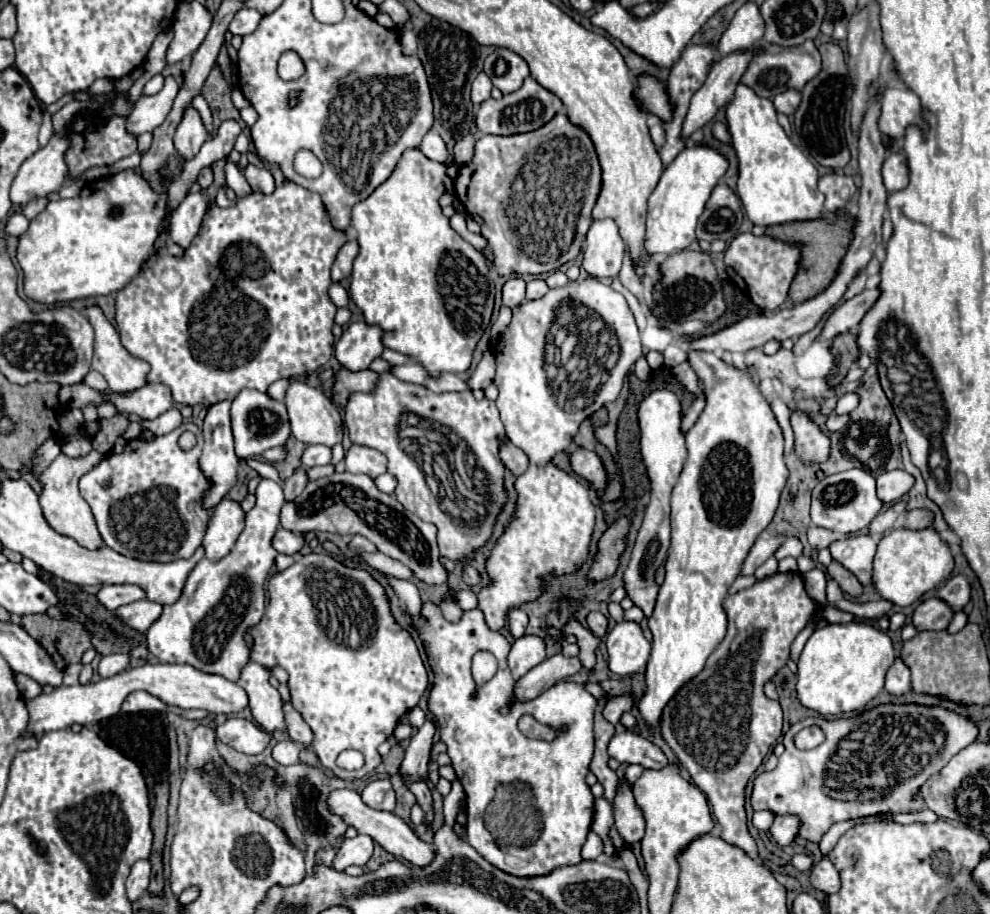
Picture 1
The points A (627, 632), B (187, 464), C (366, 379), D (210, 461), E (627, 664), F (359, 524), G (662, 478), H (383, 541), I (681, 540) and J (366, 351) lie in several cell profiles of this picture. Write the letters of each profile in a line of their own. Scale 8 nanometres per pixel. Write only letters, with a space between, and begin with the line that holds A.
A E
B
C
D
F H
G
I
J

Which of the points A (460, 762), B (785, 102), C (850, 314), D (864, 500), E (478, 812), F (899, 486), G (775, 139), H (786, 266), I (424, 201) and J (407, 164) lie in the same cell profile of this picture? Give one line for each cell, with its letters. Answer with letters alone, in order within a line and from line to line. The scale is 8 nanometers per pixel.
A E
B
C
D
F
G
H
I J

